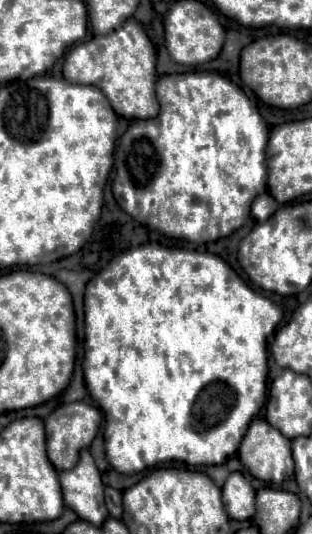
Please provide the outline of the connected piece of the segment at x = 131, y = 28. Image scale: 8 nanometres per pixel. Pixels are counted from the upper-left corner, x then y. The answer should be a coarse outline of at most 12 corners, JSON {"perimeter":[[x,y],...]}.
{"perimeter":[[135,19],[71,47],[63,77],[119,117],[159,113],[155,47]]}

